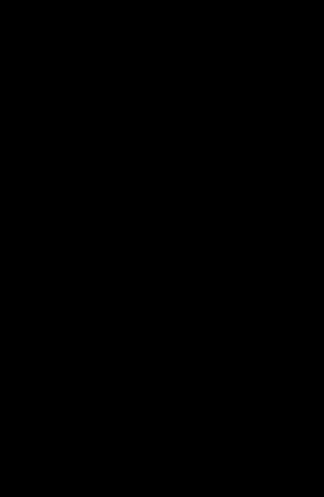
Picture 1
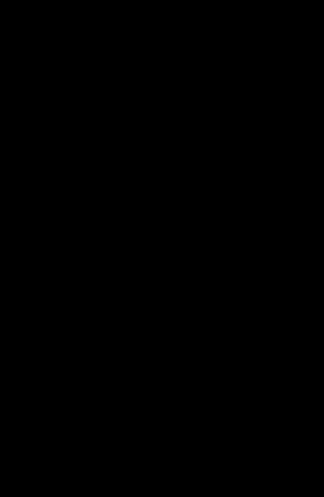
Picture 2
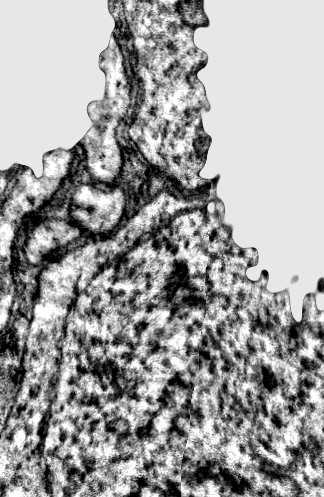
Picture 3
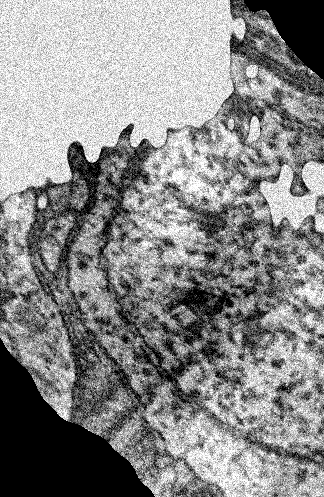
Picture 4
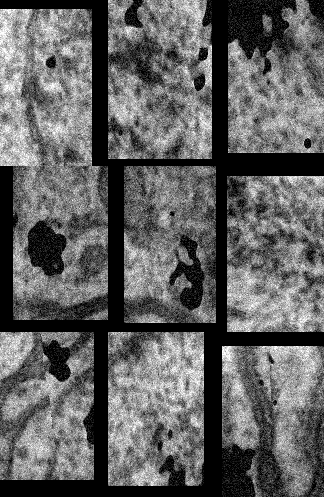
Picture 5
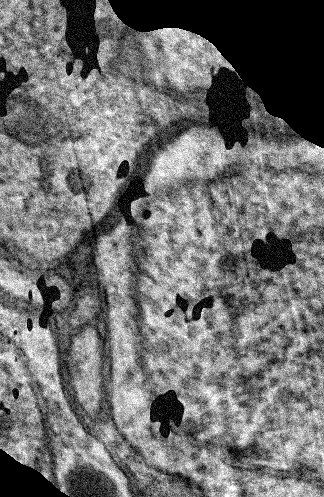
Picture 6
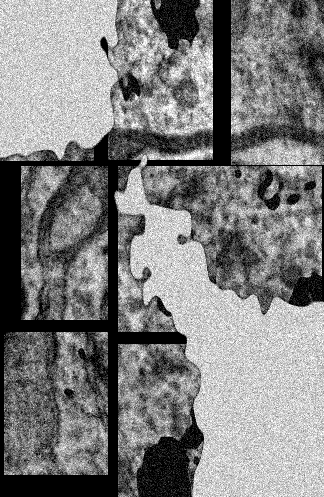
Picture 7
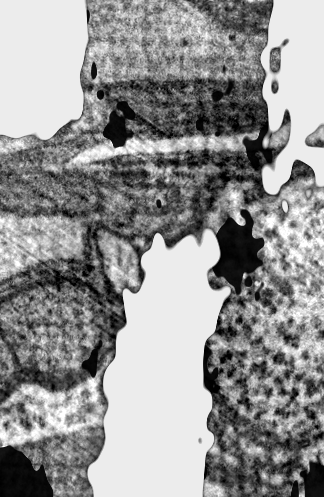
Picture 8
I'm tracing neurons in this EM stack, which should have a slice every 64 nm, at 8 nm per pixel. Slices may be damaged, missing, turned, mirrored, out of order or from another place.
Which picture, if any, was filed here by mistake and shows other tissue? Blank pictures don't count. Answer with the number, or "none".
8

